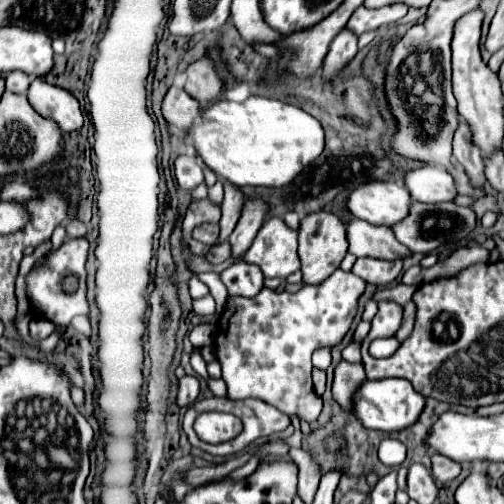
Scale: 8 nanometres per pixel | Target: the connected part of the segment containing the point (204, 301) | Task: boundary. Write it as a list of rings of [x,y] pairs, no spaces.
[[[205,296],[205,298],[199,298],[193,302],[195,310],[201,312],[201,314],[213,314],[215,312],[215,300],[213,296]]]

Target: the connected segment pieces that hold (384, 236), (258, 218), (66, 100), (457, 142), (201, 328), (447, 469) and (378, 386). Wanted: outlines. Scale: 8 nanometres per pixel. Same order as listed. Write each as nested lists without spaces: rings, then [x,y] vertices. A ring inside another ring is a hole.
[[[349,220],[347,222],[347,242],[349,252],[357,258],[381,258],[381,260],[393,260],[393,258],[407,258],[411,256],[397,238],[393,238],[393,230],[387,226],[375,226],[365,220]]]
[[[249,202],[249,206],[243,208],[241,218],[239,218],[233,234],[229,236],[231,258],[235,262],[245,254],[245,250],[249,250],[263,220],[265,220],[265,206],[261,206],[261,202]]]
[[[35,78],[29,86],[27,98],[31,106],[61,124],[63,132],[73,132],[83,126],[83,112],[79,100],[65,88],[53,86],[41,78]]]
[[[459,122],[459,128],[455,130],[453,156],[463,164],[471,186],[483,190],[483,184],[485,184],[483,158],[481,158],[481,152],[477,150],[477,146],[473,146],[473,142],[471,142],[469,126],[465,126],[465,122]]]
[[[199,324],[199,326],[193,326],[193,330],[189,334],[189,340],[191,340],[191,344],[195,348],[203,348],[203,346],[213,344],[213,334],[215,334],[215,328],[213,326]]]
[[[441,454],[431,456],[431,474],[437,482],[449,482],[459,476],[461,466],[457,462],[449,462],[449,458],[441,458]]]
[[[403,378],[365,380],[353,394],[353,414],[357,416],[357,420],[365,428],[381,430],[381,432],[393,432],[411,426],[413,422],[417,422],[417,414],[421,414],[423,404],[425,398],[413,390],[409,380]]]

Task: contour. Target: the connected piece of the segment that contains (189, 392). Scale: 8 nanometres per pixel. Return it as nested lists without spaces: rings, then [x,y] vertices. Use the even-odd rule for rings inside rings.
[[[183,376],[179,380],[179,394],[177,394],[177,404],[181,408],[191,406],[199,396],[199,380],[195,376]]]

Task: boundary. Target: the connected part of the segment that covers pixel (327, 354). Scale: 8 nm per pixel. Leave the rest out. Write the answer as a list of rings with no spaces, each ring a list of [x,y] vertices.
[[[325,347],[317,349],[312,354],[312,364],[314,368],[326,371],[331,361],[331,348]]]

